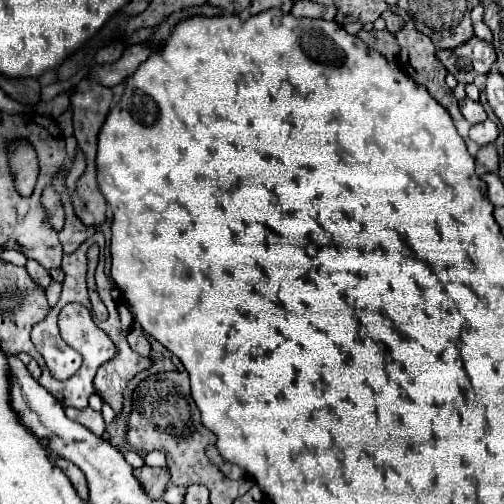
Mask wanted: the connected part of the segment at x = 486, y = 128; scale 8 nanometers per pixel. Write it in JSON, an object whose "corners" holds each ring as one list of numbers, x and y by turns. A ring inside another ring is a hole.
{"corners":[[486,120,486,122,480,122,480,124,474,124,470,128,470,138,478,144,478,146,484,146,484,144,490,144,498,138,498,128,494,122]]}

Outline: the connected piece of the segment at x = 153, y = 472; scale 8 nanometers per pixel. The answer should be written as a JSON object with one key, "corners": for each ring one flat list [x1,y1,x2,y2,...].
{"corners":[[136,468,134,476,142,482,144,490,148,492,148,496,152,498,162,498,166,492,166,486,170,482,170,470,168,468]]}

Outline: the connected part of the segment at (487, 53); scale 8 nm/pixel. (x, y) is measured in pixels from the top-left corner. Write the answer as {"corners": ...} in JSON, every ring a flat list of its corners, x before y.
{"corners":[[472,36,458,48,438,50,436,54,444,68,456,76,460,84,472,84,472,80,480,74,488,74,496,60,494,46]]}

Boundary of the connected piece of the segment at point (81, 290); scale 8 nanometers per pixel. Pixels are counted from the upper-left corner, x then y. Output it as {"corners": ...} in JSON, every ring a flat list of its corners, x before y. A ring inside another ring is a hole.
{"corners":[[96,234,94,238,90,238,88,242,84,242,84,246,80,246,76,252,72,254,64,254,62,260,62,270,66,274,64,278,64,286,62,286,62,296,58,300,58,304,52,308,50,316,56,318,56,314,68,304,68,302,78,302,82,306,90,306,88,300,88,292,86,292,86,250,92,244,104,244,102,242,102,234]]}

